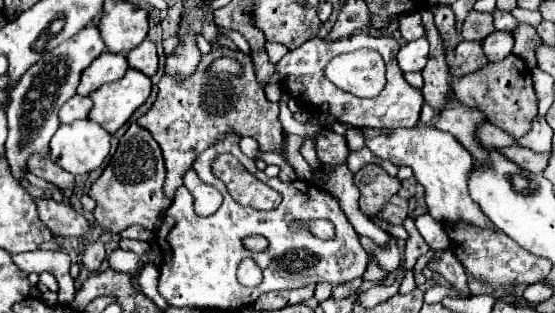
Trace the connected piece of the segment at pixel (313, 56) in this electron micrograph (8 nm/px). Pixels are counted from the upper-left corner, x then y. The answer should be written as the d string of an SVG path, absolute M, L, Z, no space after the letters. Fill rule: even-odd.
M352 35L346 39L338 39L338 41L324 41L320 37L314 37L312 41L306 41L298 49L288 51L276 63L276 73L280 75L280 85L282 85L284 93L290 95L290 99L300 101L310 111L322 111L322 105L328 105L328 111L336 121L348 121L348 125L358 127L358 129L362 129L362 127L414 127L418 123L420 109L424 105L424 97L422 97L420 89L408 85L406 79L402 77L402 71L396 65L398 49L400 49L400 45L396 43L396 39L386 37L386 35L382 35L382 37ZM362 47L378 51L382 55L382 59L386 61L386 87L374 99L360 99L352 93L346 93L346 91L338 89L324 75L326 63L332 61L336 55L348 53L354 49L362 49Z

